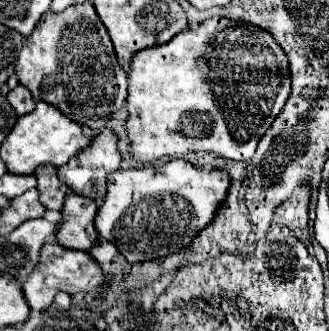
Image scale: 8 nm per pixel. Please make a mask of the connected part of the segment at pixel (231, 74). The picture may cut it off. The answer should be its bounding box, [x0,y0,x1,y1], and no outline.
[124,16,288,164]

